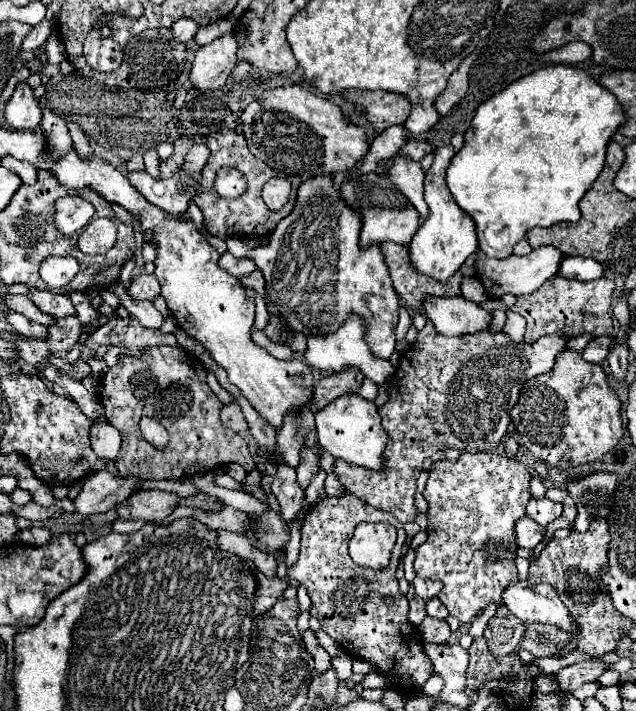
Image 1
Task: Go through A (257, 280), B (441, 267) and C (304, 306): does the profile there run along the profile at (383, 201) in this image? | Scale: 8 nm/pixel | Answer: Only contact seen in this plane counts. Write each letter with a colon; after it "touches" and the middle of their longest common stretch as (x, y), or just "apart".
A: apart
B: touches (415, 233)
C: touches (360, 219)

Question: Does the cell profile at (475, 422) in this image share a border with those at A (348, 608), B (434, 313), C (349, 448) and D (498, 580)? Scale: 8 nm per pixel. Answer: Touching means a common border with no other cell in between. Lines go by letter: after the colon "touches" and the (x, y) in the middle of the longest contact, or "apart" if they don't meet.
A: touches (375, 507)
B: touches (455, 335)
C: touches (382, 452)
D: touches (477, 451)

